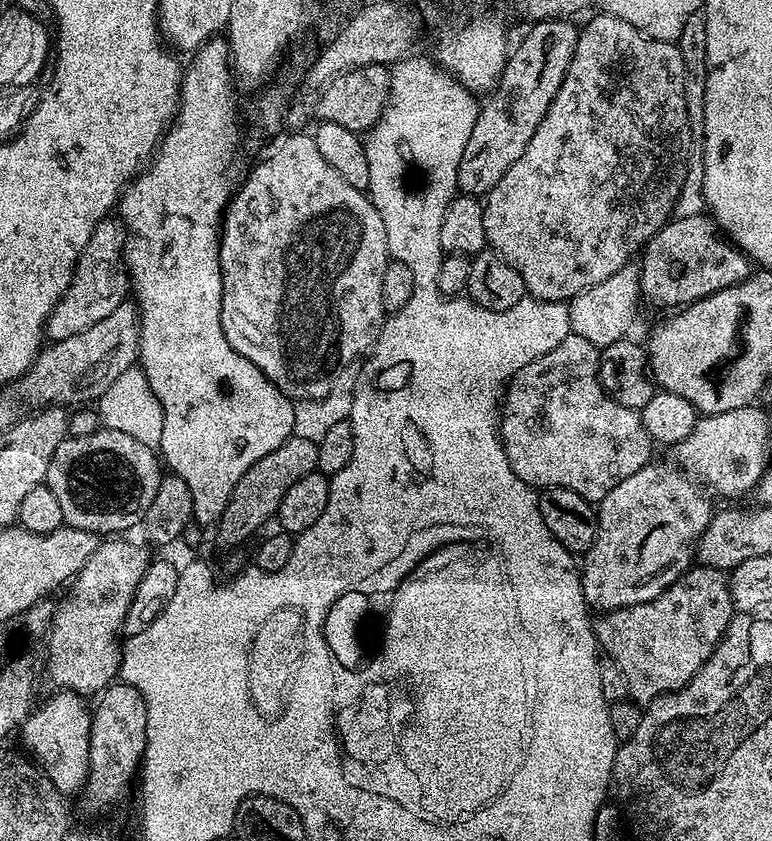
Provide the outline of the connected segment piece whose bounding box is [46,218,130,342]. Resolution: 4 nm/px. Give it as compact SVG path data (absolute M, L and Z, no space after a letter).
M119 219L101 220L90 242L84 247L84 253L76 260L76 269L72 271L68 289L48 318L46 336L49 341L65 340L74 334L82 334L82 330L90 330L94 322L102 322L102 318L114 314L114 310L129 299L128 269L124 267L122 259L125 239L126 229Z

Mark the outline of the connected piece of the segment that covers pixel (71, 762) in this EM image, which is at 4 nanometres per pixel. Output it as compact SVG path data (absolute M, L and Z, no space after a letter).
M67 690L57 691L56 696L52 696L44 705L33 711L32 715L24 721L22 733L24 732L24 744L28 747L27 753L31 759L39 765L40 770L48 776L50 782L63 794L70 792L79 793L83 789L84 783L88 780L88 767L90 766L90 730L92 729L92 714L85 697L77 692Z

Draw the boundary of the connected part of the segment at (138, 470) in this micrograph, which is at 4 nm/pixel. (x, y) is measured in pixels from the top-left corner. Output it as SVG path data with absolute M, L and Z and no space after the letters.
M102 426L94 434L68 436L60 443L58 450L54 450L54 458L50 458L46 483L62 506L67 527L97 534L124 534L127 528L135 524L137 527L143 521L146 510L150 510L150 502L154 502L154 494L158 494L161 479L162 460L154 449L142 446L138 438L130 438L130 434L122 434L122 430L110 430Z

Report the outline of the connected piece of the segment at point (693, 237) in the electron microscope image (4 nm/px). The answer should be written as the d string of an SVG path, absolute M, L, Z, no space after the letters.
M711 215L676 216L663 224L648 240L638 256L640 294L645 301L661 304L664 310L676 310L685 304L706 298L718 290L741 284L750 275L750 261L716 226Z

